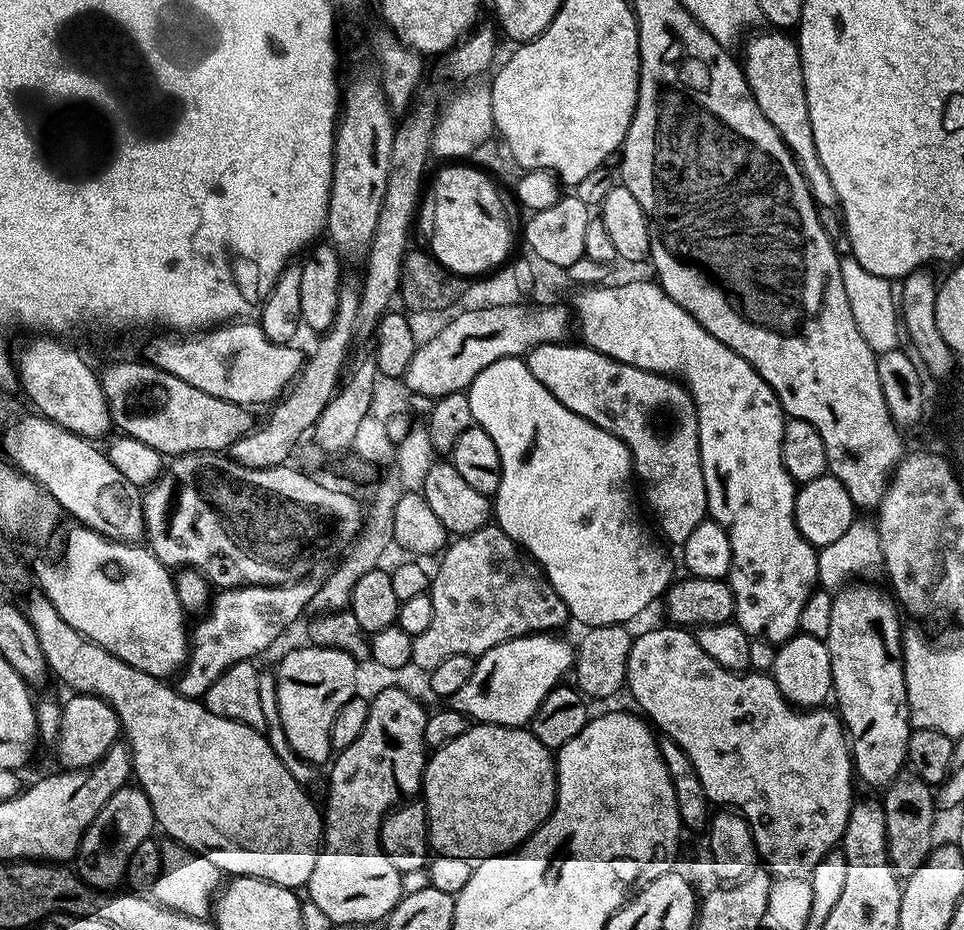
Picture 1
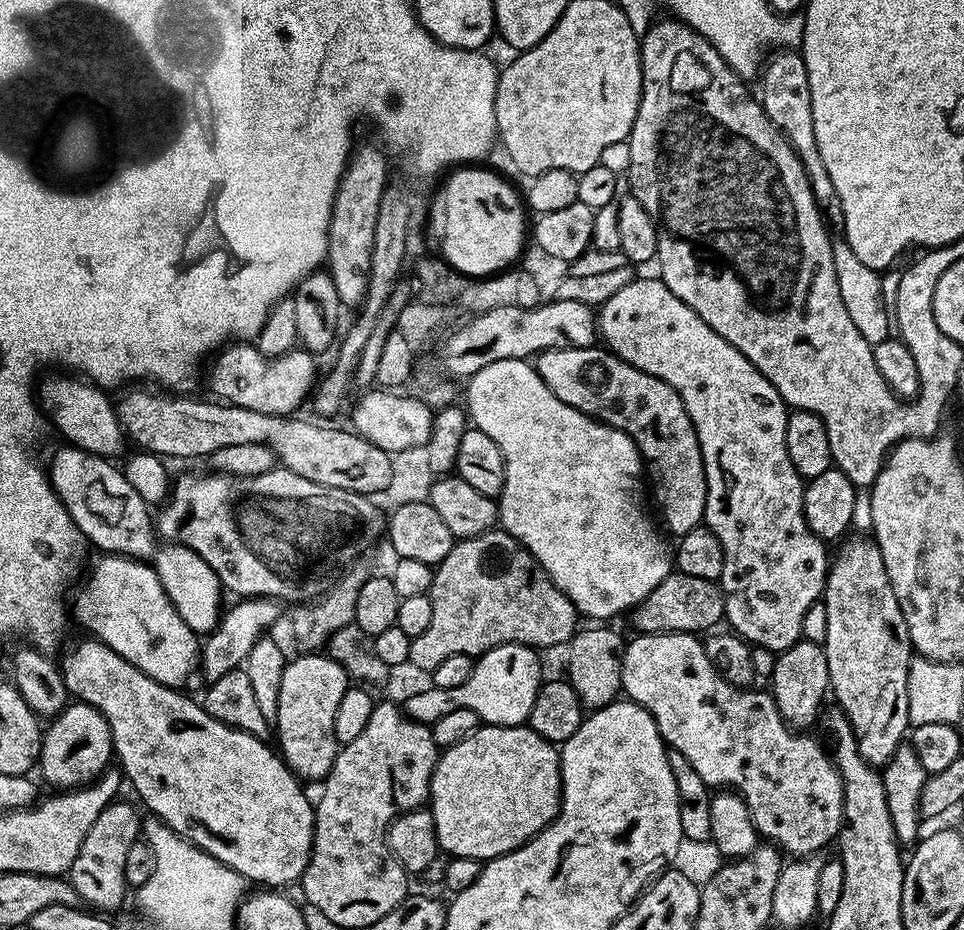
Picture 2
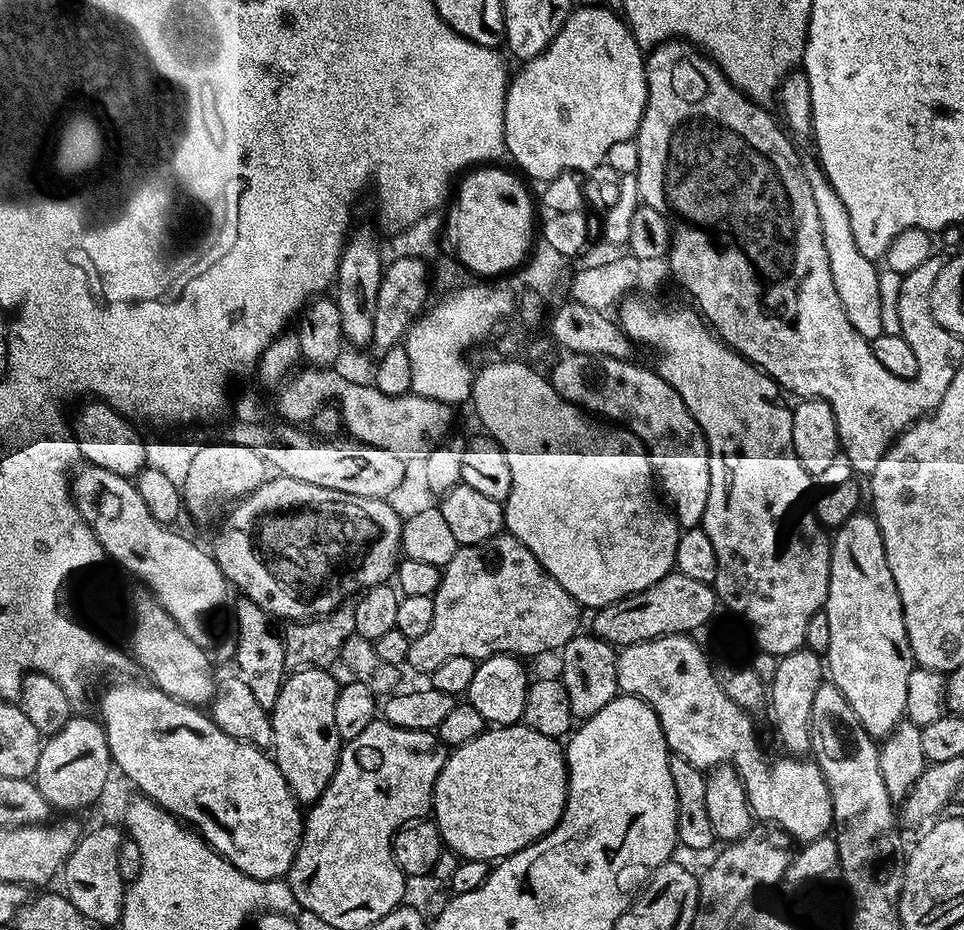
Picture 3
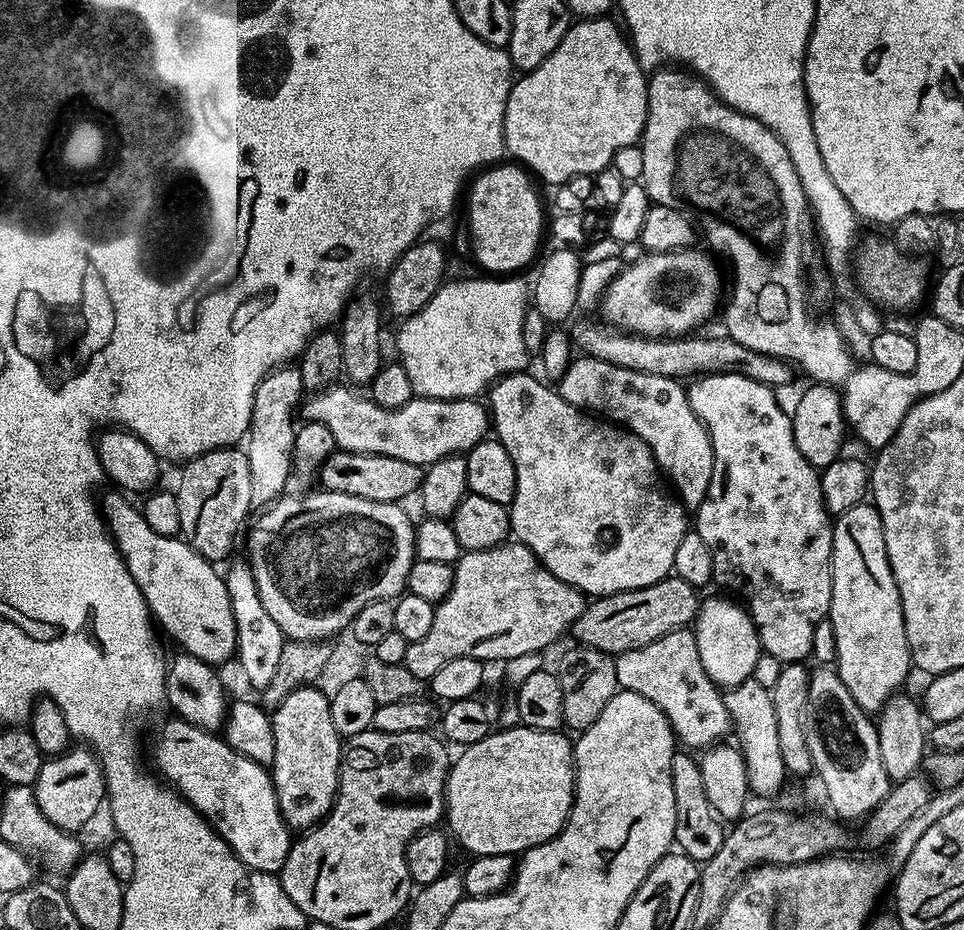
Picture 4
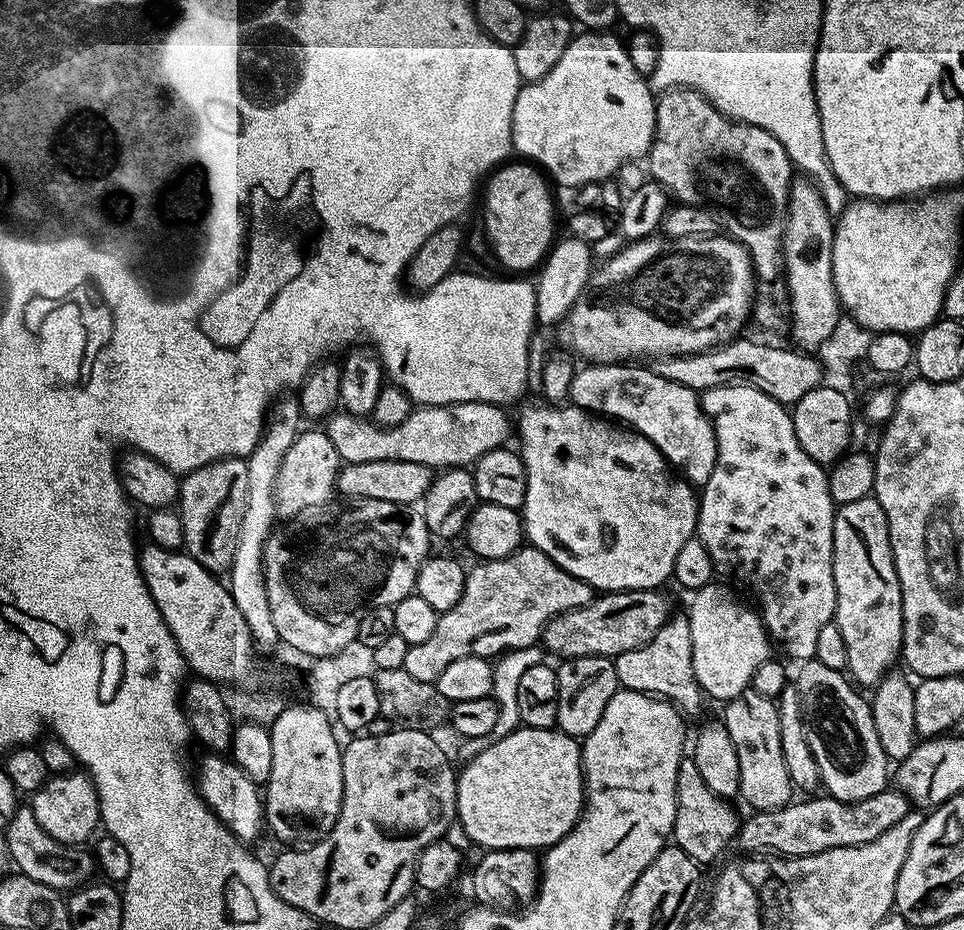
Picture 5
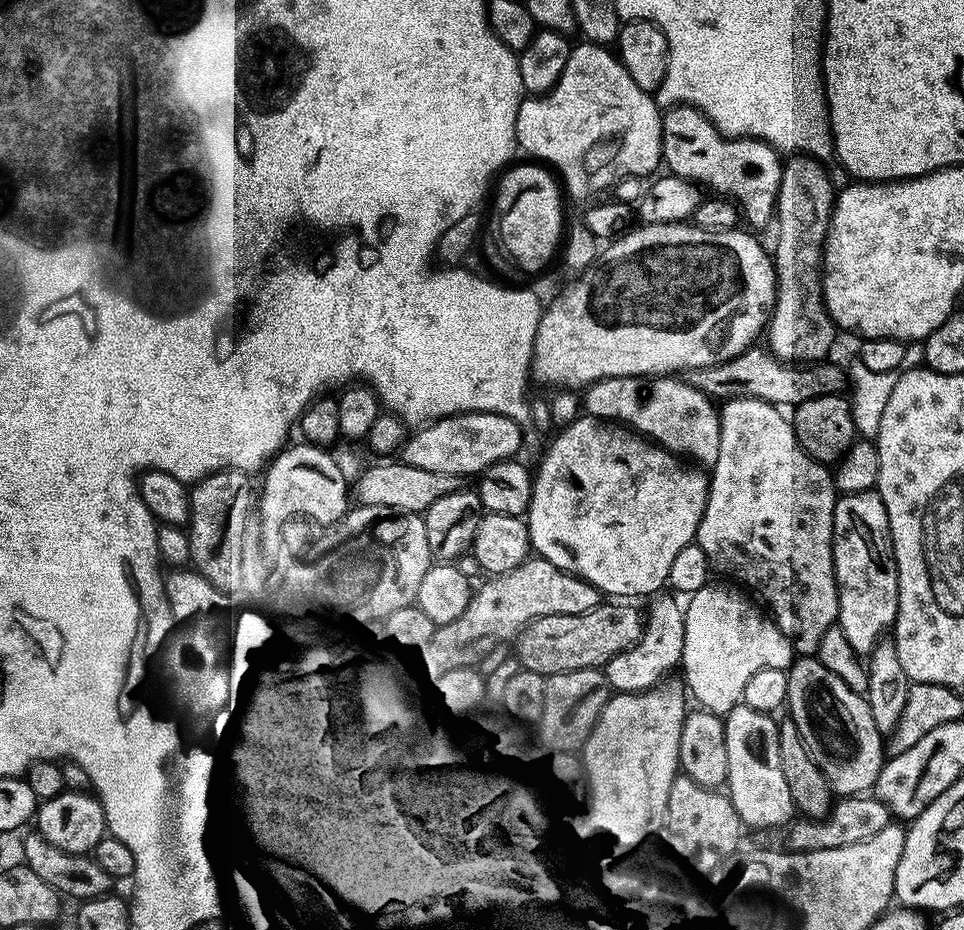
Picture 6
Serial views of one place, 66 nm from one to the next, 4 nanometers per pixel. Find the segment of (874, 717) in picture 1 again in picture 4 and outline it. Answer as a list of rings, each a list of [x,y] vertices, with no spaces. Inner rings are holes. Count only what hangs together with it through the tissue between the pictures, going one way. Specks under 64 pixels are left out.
[[[871,502],[850,506],[850,510],[846,510],[840,516],[835,517],[832,525],[832,597],[830,598],[827,619],[832,621],[832,629],[834,630],[834,642],[836,643],[834,667],[836,673],[840,675],[842,682],[846,682],[846,690],[850,690],[850,694],[854,697],[854,702],[858,702],[858,706],[862,706],[864,712],[869,714],[879,713],[885,702],[903,689],[900,687],[903,686],[904,679],[908,676],[908,671],[913,671],[914,665],[908,639],[906,638],[906,626],[904,625],[898,586],[894,582],[894,574],[890,570],[890,558],[886,554],[886,534],[882,526],[882,518],[880,517],[880,511],[876,509],[876,505]]]

